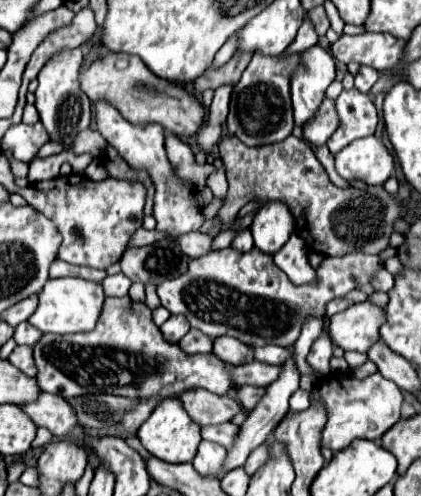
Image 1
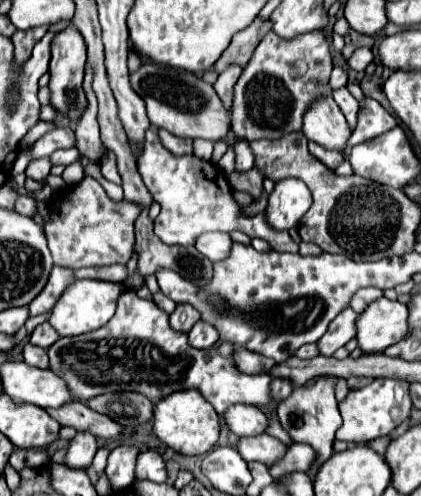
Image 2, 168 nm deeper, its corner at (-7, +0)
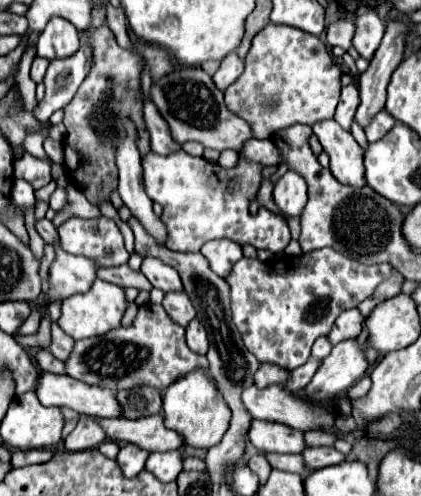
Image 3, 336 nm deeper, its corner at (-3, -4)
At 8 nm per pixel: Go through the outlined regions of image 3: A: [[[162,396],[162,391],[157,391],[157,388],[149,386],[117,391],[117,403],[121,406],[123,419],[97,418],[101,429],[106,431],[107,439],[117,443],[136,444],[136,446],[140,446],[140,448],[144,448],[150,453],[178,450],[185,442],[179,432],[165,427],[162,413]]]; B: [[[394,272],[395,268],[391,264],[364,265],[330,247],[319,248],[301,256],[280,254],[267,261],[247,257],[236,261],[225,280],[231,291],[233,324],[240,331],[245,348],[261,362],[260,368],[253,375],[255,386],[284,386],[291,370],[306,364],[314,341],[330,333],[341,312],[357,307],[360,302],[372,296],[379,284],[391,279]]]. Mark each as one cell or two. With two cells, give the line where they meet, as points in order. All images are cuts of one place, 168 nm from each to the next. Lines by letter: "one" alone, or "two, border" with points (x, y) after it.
A: two, border (161, 412), (137, 419), (123, 417)
B: two, border (261, 364), (271, 363), (290, 371)

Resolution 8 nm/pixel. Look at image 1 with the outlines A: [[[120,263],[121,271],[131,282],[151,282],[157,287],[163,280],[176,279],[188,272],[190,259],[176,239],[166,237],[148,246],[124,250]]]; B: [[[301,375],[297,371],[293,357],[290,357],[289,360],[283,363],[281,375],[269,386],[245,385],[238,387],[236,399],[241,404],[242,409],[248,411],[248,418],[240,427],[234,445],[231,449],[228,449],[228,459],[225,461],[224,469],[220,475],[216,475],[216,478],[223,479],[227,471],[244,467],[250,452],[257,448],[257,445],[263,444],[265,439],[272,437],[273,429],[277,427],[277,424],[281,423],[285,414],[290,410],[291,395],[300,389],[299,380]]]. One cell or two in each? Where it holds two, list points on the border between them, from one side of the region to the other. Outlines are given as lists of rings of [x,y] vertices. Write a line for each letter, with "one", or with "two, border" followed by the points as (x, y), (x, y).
A: one
B: two, border (266, 387), (260, 400), (254, 407), (247, 410)

